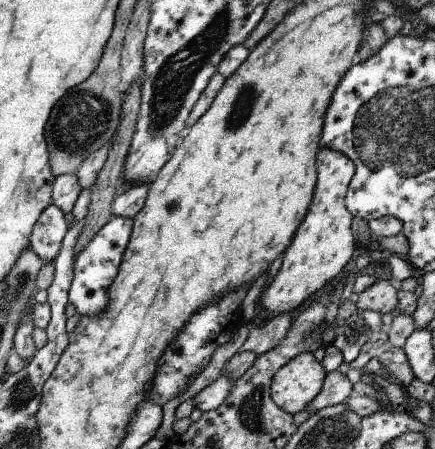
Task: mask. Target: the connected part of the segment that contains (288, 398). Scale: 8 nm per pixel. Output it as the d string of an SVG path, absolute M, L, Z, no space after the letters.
M310 351L297 354L274 375L272 400L294 415L320 392L327 373Z

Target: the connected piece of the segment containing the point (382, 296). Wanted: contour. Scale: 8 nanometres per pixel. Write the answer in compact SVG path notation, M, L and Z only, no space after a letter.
M386 278L378 280L366 290L363 290L358 297L357 308L363 310L375 310L381 315L397 311L398 297L397 290Z

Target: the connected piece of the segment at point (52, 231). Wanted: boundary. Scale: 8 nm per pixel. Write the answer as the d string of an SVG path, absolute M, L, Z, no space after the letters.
M56 205L42 211L31 232L30 248L44 263L53 261L59 253L62 239L69 229L64 213Z

